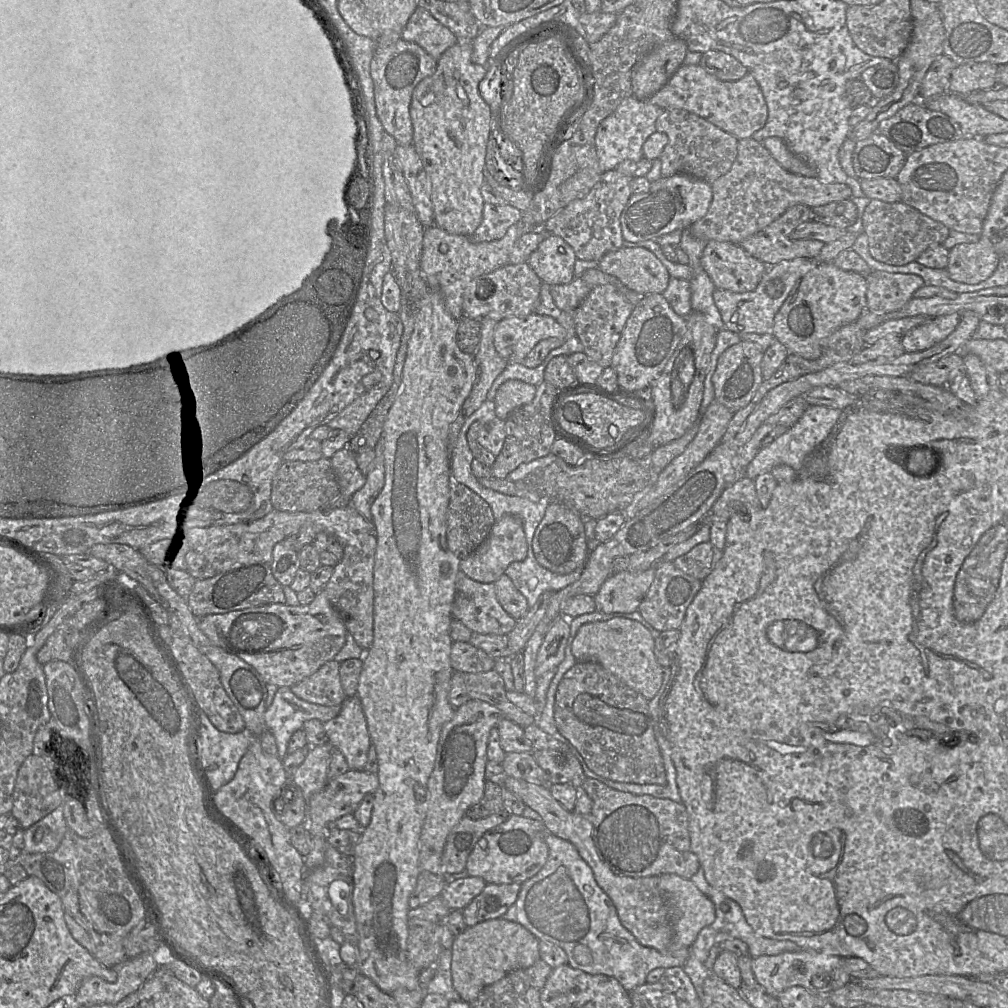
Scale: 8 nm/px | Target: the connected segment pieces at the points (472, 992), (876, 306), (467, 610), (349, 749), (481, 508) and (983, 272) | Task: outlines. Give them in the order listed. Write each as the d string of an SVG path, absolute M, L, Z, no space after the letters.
M503 918L490 919L468 927L453 941L451 975L454 989L463 1001L474 1001L484 987L508 973L534 965L540 958L540 940L519 923Z
M873 270L866 275L866 309L873 312L892 312L901 309L917 289L924 286L916 274Z
M461 571L451 612L453 619L478 634L507 635L517 622L499 603L494 583L474 581Z
M346 698L340 713L325 722L324 729L328 743L344 755L349 769L363 770L371 738L360 699Z
M454 483L447 511L447 545L459 559L467 558L489 536L495 523L490 506L468 487Z
M980 237L977 242L958 244L950 249L946 270L952 280L973 285L989 278L998 263L999 255L991 242Z

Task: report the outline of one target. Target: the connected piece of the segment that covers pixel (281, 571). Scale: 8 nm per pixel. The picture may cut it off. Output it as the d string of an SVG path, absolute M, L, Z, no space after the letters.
M287 537L275 545L270 566L274 577L283 587L292 584L300 567L298 552L293 547L291 537Z

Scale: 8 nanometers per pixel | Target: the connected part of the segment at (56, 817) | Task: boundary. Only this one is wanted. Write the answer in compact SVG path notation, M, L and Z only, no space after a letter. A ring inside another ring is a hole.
M59 805L41 820L23 830L22 851L26 853L52 852L59 846L67 829L63 806ZM38 829L43 830L43 835L39 842L35 842L34 834Z

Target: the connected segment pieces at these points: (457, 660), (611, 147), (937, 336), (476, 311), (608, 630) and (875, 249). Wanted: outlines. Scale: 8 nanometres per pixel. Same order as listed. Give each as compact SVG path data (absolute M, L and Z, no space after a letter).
M453 642L450 653L454 671L482 673L494 670L496 660L469 642Z
M633 95L621 101L616 110L599 124L596 131L595 147L602 173L616 169L625 160L639 161L643 158L642 146L656 132L655 122L663 110L649 101L640 101Z
M959 313L931 317L902 335L902 345L906 352L921 352L931 348L950 335L961 320Z
M527 262L516 265L505 265L491 273L472 280L463 293L464 317L480 320L490 317L497 321L508 317L523 317L534 313L539 303L543 282Z
M615 617L607 621L583 624L576 633L571 650L577 662L594 661L599 663L628 687L650 701L657 695L663 684L664 668L656 660L654 646L655 639L643 624L635 620Z
M871 199L862 216L863 233L868 237L868 247L873 258L894 266L915 261L930 247L943 245L950 229L939 221L921 213L901 201L887 203Z

